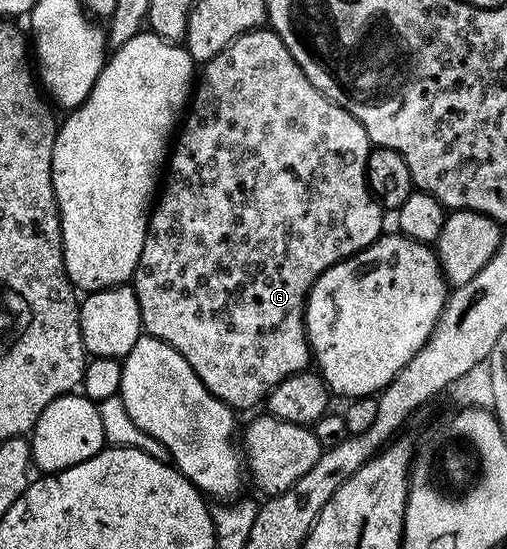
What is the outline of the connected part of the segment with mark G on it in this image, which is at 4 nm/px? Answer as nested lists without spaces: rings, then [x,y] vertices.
[[[261,27],[243,33],[241,37],[234,39],[234,43],[230,43],[230,47],[207,61],[203,69],[204,74],[201,77],[199,74],[195,82],[186,116],[171,146],[170,156],[166,161],[166,176],[148,218],[142,255],[138,259],[138,267],[132,274],[130,285],[136,290],[143,332],[172,345],[174,351],[178,351],[178,355],[182,355],[182,359],[190,363],[194,375],[198,375],[198,379],[216,398],[232,406],[233,410],[241,411],[240,409],[248,409],[259,401],[261,404],[268,393],[278,383],[282,383],[282,379],[309,368],[313,355],[308,337],[304,334],[304,303],[308,300],[312,284],[330,267],[353,257],[355,253],[361,253],[378,240],[385,232],[386,213],[368,189],[366,163],[370,142],[362,123],[358,123],[358,119],[354,119],[354,115],[347,113],[338,103],[322,95],[322,91],[318,91],[318,87],[314,87],[314,83],[306,79],[302,67],[298,67],[286,43],[282,43],[280,36],[272,32],[271,28]]]

